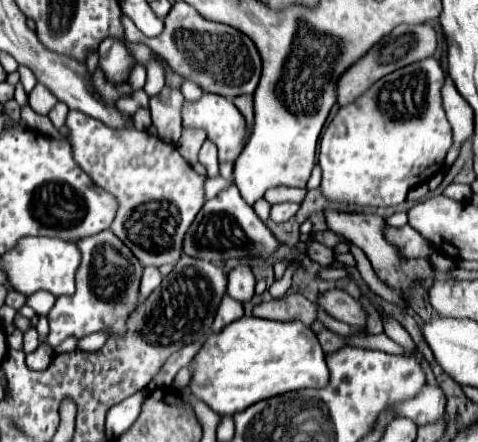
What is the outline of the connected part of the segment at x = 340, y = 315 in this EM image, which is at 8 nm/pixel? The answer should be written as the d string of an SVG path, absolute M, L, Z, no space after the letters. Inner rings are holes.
M330 288L322 292L316 300L316 306L340 322L354 324L354 326L366 326L366 312L358 304L358 300L354 300L344 290Z

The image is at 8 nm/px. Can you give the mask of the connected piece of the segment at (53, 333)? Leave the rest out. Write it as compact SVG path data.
M102 230L94 236L76 242L82 262L76 270L76 292L72 296L60 296L48 314L50 336L48 344L54 348L68 336L84 338L98 330L108 330L110 336L124 334L126 318L138 304L138 286L142 266L126 244L114 236L112 230Z

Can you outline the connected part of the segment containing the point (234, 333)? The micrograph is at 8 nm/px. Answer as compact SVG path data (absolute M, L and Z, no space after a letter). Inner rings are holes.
M242 316L232 324L224 326L220 334L210 334L202 344L200 352L194 356L192 362L192 380L190 392L194 398L202 400L208 408L212 408L220 416L232 416L236 412L246 410L248 406L266 400L270 396L278 396L290 390L302 388L322 388L326 386L330 374L326 366L326 358L322 346L318 346L318 338L312 330L308 330L302 322L274 322L256 316Z

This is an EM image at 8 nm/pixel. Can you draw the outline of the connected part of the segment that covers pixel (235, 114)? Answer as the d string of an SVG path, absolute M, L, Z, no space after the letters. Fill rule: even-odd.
M202 94L202 98L198 102L184 102L182 108L182 126L188 128L202 128L208 134L208 140L212 140L218 148L218 162L234 162L238 158L238 154L244 148L244 140L246 140L246 120L240 114L240 110L234 106L232 100L228 98L220 98L216 94Z

